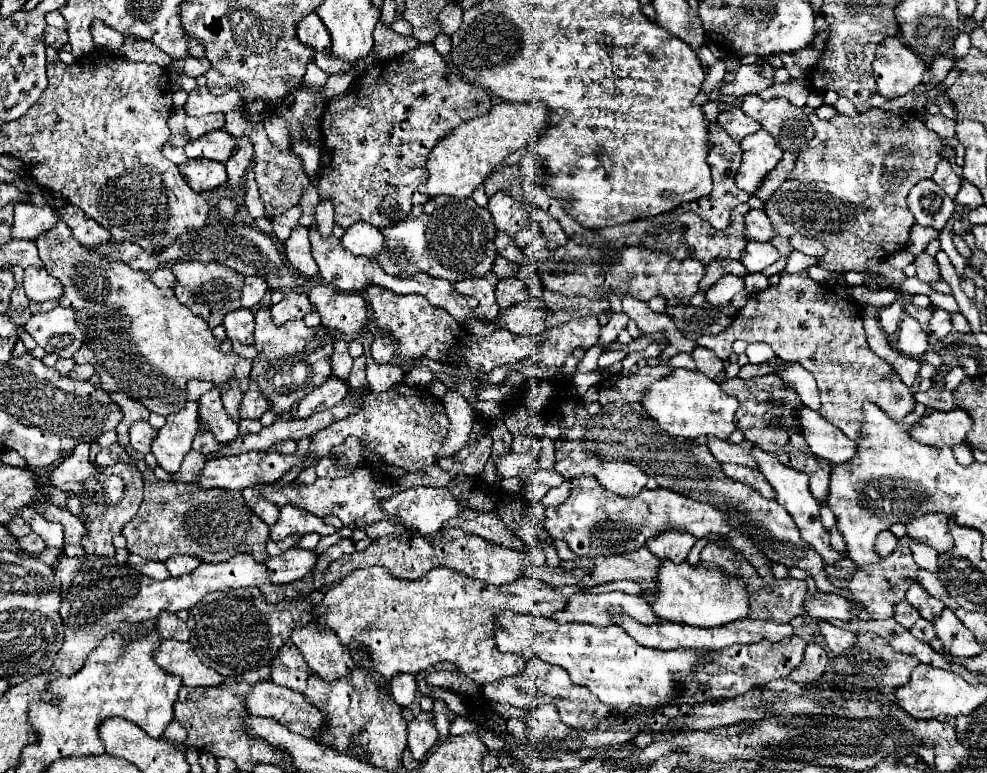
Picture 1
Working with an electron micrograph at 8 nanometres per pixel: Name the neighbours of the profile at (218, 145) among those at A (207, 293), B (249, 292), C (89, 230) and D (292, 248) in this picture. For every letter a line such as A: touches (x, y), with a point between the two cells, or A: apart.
A: apart
B: apart
C: apart
D: apart

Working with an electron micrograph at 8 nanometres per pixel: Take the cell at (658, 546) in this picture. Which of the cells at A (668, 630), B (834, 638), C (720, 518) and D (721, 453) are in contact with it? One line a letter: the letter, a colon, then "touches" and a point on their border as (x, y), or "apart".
A: apart
B: apart
C: touches (679, 529)
D: apart

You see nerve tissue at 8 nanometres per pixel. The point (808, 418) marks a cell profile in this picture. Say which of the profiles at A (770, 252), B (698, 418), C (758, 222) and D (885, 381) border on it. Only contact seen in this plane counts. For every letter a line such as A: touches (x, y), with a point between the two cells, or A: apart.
A: apart
B: apart
C: apart
D: touches (839, 428)

